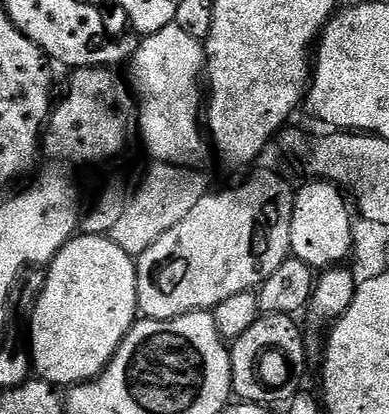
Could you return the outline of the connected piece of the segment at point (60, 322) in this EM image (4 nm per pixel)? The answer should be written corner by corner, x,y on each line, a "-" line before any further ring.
76,235
60,247
50,265
46,266
45,273
47,278
43,281
43,290
31,313
31,364
42,380
56,386
82,385
84,381
98,377
107,368
117,347
137,320
139,304
135,261
132,254
121,251
121,247
117,247
110,236

